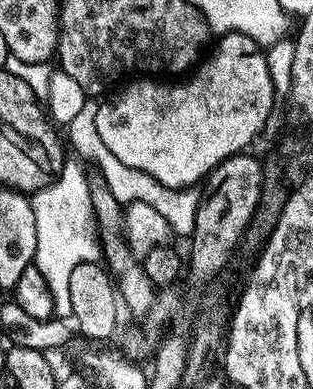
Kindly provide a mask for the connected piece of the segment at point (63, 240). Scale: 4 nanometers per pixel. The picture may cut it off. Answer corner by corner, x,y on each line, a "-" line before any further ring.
64,161
57,177
34,191
30,199
36,214
37,228
36,256
33,264
45,276
55,302
61,306
68,305
69,302
69,276
73,268
83,262
96,261
101,254
88,179
89,174
83,171
81,163

